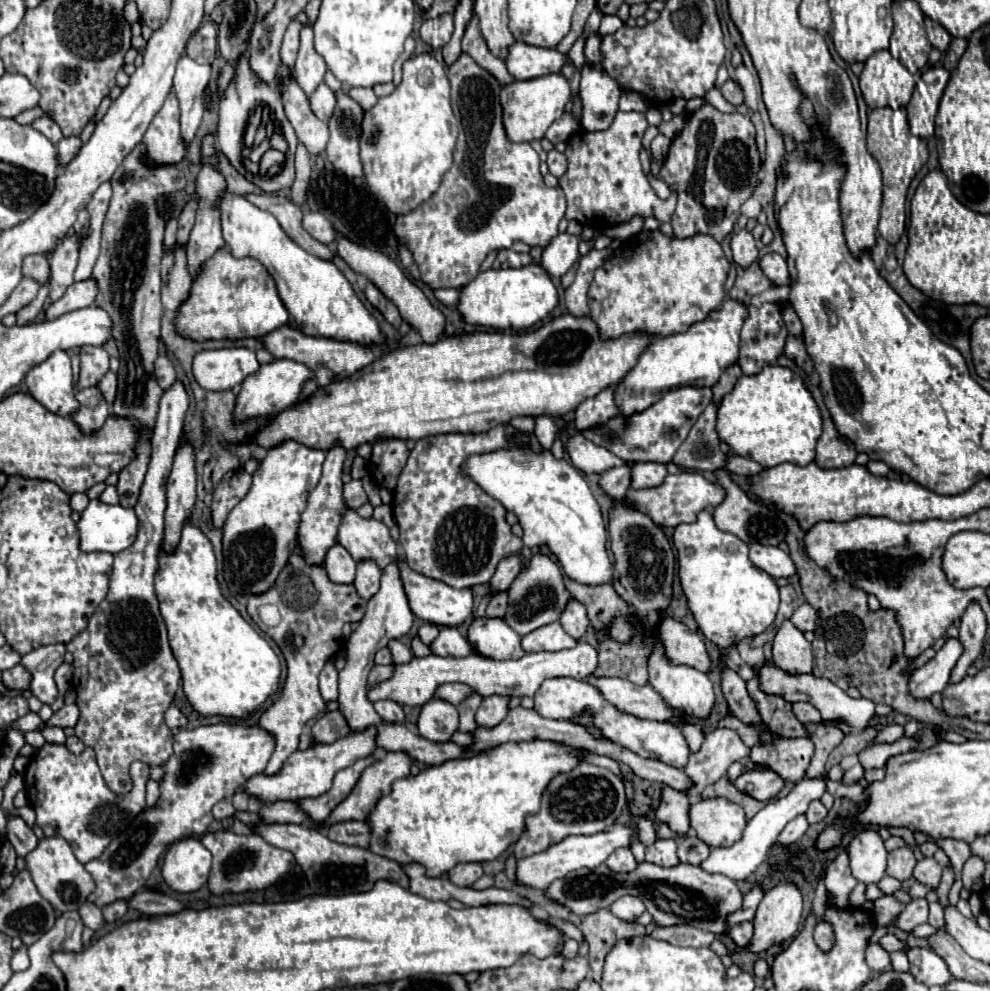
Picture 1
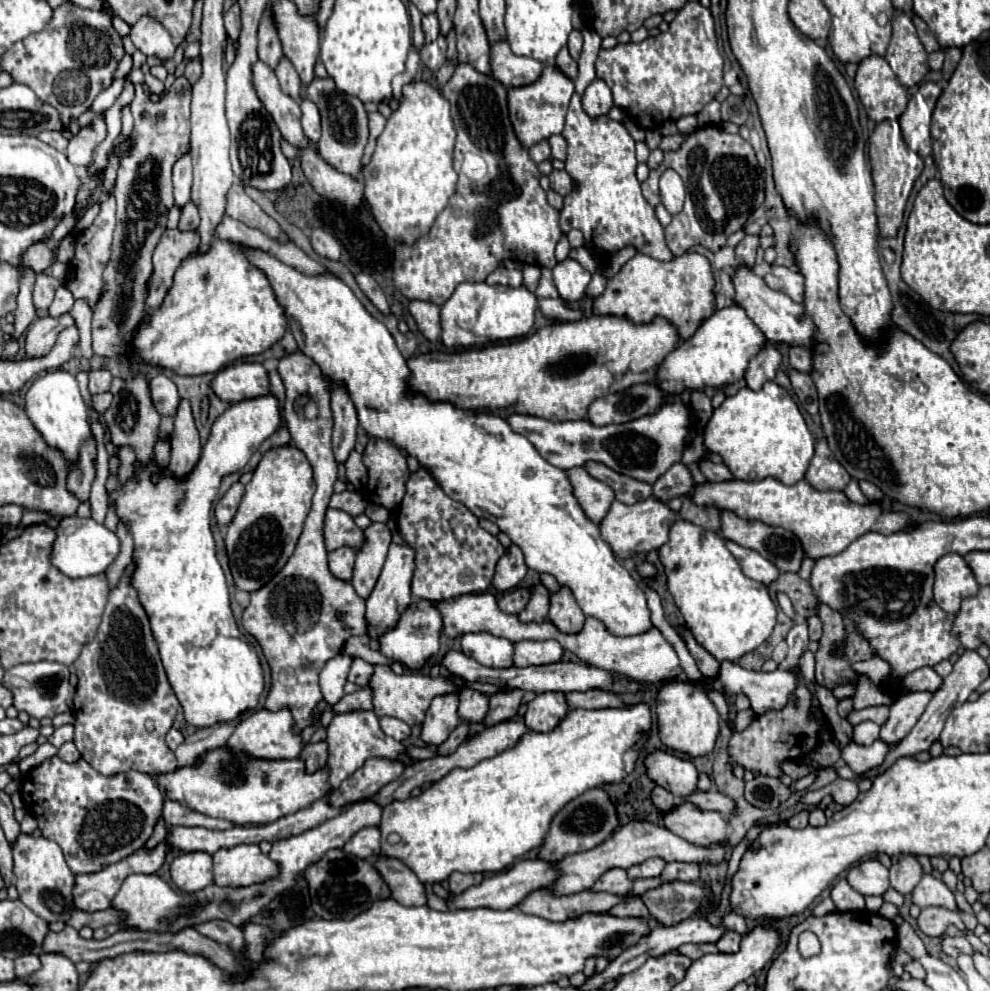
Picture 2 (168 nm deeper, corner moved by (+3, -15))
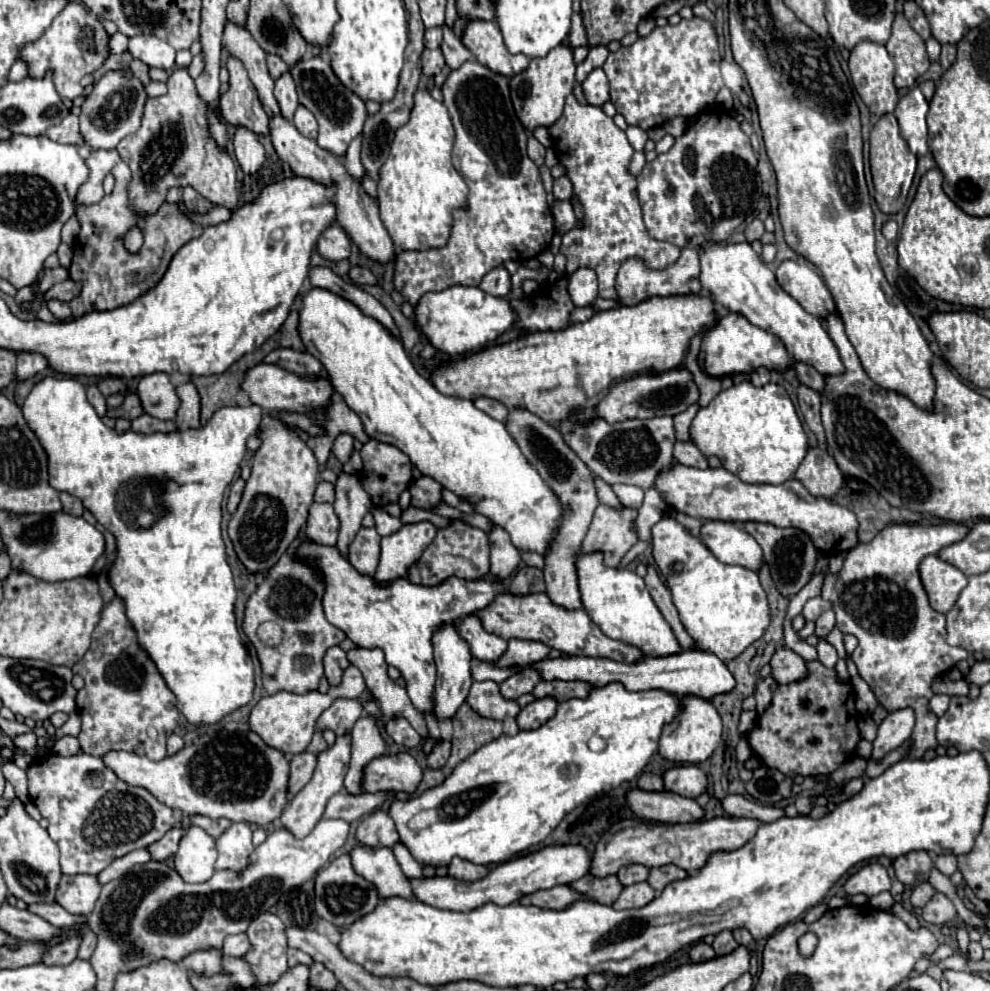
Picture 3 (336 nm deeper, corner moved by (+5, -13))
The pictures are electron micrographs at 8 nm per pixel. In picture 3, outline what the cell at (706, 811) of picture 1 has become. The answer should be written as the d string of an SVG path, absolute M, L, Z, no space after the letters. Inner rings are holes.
M632 789L628 793L630 809L654 823L694 823L704 819L704 809L696 803L696 799L682 797L670 791L642 791Z

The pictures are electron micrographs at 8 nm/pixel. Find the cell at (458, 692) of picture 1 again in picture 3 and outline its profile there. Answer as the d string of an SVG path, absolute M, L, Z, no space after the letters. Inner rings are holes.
M474 681L468 693L466 703L482 717L502 721L504 717L516 717L520 713L520 707L516 701L506 701L500 691L498 683L494 681Z

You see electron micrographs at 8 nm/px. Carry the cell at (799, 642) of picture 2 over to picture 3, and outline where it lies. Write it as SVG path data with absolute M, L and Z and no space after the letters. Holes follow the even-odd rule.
M814 597L814 599L810 599L810 601L804 605L802 617L804 617L806 621L816 621L818 615L820 615L822 611L826 611L826 609L830 609L830 603L828 603L826 599L822 599L822 597Z

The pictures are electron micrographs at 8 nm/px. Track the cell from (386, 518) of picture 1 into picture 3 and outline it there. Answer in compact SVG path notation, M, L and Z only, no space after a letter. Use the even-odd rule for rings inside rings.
M360 527L356 539L350 545L350 555L348 555L350 565L358 573L372 577L376 573L378 559L380 559L380 535L378 535L378 531Z

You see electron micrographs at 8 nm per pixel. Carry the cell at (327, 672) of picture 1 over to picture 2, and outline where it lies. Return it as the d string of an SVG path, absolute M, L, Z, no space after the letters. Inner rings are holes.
M338 653L336 657L328 659L324 669L320 671L320 689L330 705L338 703L344 697L344 685L350 665L352 665L352 657L346 653Z

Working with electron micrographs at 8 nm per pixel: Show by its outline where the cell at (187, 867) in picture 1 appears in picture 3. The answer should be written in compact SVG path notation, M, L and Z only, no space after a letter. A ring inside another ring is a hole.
M188 827L186 835L180 841L180 849L176 851L174 865L176 873L186 883L202 883L214 875L216 863L216 845L214 837L210 837L200 827Z

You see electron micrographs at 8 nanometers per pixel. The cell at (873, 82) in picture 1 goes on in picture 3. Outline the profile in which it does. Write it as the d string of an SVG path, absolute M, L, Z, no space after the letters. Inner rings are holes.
M860 41L852 51L850 51L850 75L852 75L852 85L874 115L886 115L892 113L898 105L898 91L894 87L894 63L886 51L884 45L872 43L872 41Z

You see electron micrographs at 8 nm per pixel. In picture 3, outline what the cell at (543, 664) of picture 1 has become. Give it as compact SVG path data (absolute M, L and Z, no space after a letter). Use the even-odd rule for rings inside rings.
M352 649L348 651L348 661L356 665L366 681L366 687L374 695L376 703L380 705L380 711L386 719L392 717L404 717L410 721L410 725L426 739L428 729L422 713L414 709L412 701L408 699L408 693L402 685L392 681L386 673L388 665L384 661L384 653L380 649Z

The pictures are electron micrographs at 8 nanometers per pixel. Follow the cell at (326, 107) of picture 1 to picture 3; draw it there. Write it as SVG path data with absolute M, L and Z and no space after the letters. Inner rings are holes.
M298 105L296 113L294 113L294 125L304 137L308 137L308 139L318 137L318 123L316 123L314 115L304 105Z

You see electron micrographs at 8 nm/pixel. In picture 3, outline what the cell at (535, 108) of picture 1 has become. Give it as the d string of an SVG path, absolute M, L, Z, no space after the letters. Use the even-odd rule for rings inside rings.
M558 45L546 57L532 59L526 71L510 79L510 97L516 117L522 121L522 125L528 131L534 131L536 127L548 129L550 125L554 125L554 121L562 117L564 99L572 93L572 87L576 83L574 71L576 71L576 63L572 59L572 49L566 45Z

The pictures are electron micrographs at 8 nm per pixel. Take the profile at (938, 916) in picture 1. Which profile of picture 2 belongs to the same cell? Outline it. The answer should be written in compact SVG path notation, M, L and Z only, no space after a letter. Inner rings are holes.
M942 935L942 949L950 957L958 957L960 953L968 953L968 955L974 953L974 949L972 949L972 945L968 943L966 937L948 937L948 935Z

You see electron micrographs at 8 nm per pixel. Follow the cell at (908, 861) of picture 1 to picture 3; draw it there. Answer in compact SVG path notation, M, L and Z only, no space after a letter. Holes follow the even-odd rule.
M912 851L894 859L896 879L908 887L928 881L930 869L932 869L932 859L926 851Z

